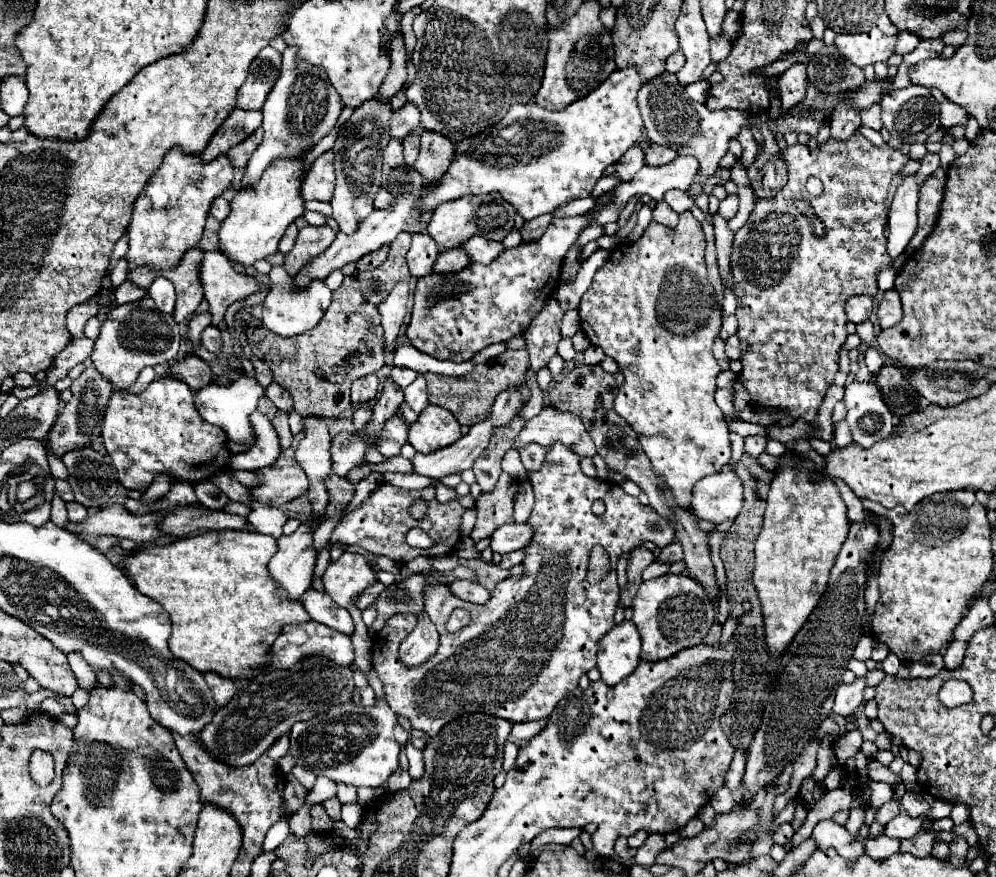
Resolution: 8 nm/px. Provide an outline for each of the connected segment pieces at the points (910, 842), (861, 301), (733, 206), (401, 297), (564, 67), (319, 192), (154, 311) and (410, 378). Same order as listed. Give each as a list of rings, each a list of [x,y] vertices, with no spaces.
[[[926,828],[926,832],[920,832],[918,836],[904,840],[900,850],[910,852],[916,858],[926,858],[926,856],[930,856],[930,850],[938,838],[944,842],[950,842],[950,840],[954,840],[954,834],[952,832],[934,832],[934,830]]]
[[[858,296],[846,302],[846,316],[854,324],[868,320],[870,312],[872,312],[872,296]]]
[[[728,194],[728,196],[720,202],[718,214],[720,214],[724,220],[728,220],[728,218],[732,218],[736,212],[738,212],[738,194]]]
[[[400,282],[388,294],[388,300],[384,300],[384,304],[380,304],[382,328],[384,328],[384,350],[386,352],[396,350],[396,338],[398,338],[400,326],[406,316],[406,302],[408,302],[408,284]]]
[[[584,2],[576,16],[556,30],[548,28],[550,48],[546,54],[546,70],[542,86],[536,94],[536,104],[548,110],[564,110],[572,102],[588,96],[594,88],[600,86],[614,70],[614,44],[610,32],[606,32],[598,20],[600,6],[598,2]]]
[[[324,152],[320,158],[314,160],[312,168],[308,170],[302,182],[302,198],[308,200],[322,200],[328,202],[334,192],[334,156],[332,152]]]
[[[150,296],[116,306],[102,322],[92,352],[92,364],[112,382],[112,388],[130,388],[144,366],[164,364],[176,358],[180,330],[170,314],[162,314]]]
[[[394,366],[392,370],[390,370],[390,376],[394,378],[394,382],[400,386],[400,388],[406,388],[410,382],[414,382],[416,380],[416,372],[414,370],[410,370],[410,368],[402,368],[402,366]]]

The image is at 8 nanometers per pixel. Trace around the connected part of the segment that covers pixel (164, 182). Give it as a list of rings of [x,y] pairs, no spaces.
[[[170,148],[160,168],[146,182],[144,192],[138,196],[128,226],[130,250],[126,260],[128,268],[150,264],[154,268],[172,268],[180,262],[184,252],[194,248],[204,232],[204,222],[210,204],[224,190],[230,188],[234,166],[226,154],[204,162],[200,154],[188,154],[184,148]]]

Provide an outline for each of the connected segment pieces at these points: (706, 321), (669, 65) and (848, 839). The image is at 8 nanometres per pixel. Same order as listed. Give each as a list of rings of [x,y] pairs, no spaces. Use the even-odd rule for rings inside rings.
[[[682,212],[680,214],[680,222],[678,226],[670,228],[670,226],[664,226],[656,220],[652,220],[646,228],[646,232],[642,234],[640,240],[632,242],[632,244],[626,244],[626,246],[616,246],[612,252],[610,252],[610,258],[608,262],[596,272],[594,280],[592,280],[592,286],[588,288],[588,292],[582,296],[580,300],[580,320],[582,320],[582,330],[584,334],[588,336],[588,340],[594,344],[594,346],[600,346],[606,356],[612,356],[618,366],[620,366],[620,372],[624,374],[624,384],[620,386],[620,392],[614,400],[614,410],[616,414],[620,414],[630,426],[632,430],[640,436],[640,444],[644,448],[644,452],[648,454],[652,466],[654,466],[654,472],[656,476],[662,476],[668,490],[672,492],[674,500],[680,504],[680,508],[690,508],[690,502],[692,502],[692,488],[698,480],[702,480],[704,476],[708,474],[716,474],[716,472],[722,472],[724,468],[730,466],[730,458],[732,458],[732,448],[730,448],[730,430],[728,430],[728,424],[724,420],[724,414],[722,410],[718,408],[718,404],[714,402],[714,390],[716,390],[716,374],[720,372],[720,366],[718,366],[718,360],[714,358],[712,354],[712,342],[714,338],[718,336],[720,332],[720,326],[722,326],[722,314],[718,310],[718,304],[716,304],[716,298],[714,298],[714,288],[712,284],[708,282],[708,276],[706,276],[706,262],[704,262],[704,246],[706,246],[706,240],[704,240],[704,232],[702,232],[702,226],[698,224],[698,220],[692,216],[692,212]]]
[[[674,52],[674,54],[666,60],[666,70],[668,70],[670,74],[676,74],[676,72],[680,72],[680,68],[684,66],[684,62],[686,62],[684,54],[682,54],[682,52]]]
[[[822,820],[814,826],[812,838],[820,850],[834,848],[842,858],[856,858],[864,854],[864,846],[860,838],[852,836],[844,826],[836,824],[834,820]]]

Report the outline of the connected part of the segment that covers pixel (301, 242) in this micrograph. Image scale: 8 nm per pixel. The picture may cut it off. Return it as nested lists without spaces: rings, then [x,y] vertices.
[[[310,226],[310,228],[300,230],[294,248],[286,254],[284,268],[292,276],[296,276],[312,258],[320,256],[328,248],[328,244],[332,244],[334,236],[336,234],[334,234],[334,230],[330,226],[322,226],[322,228]]]

